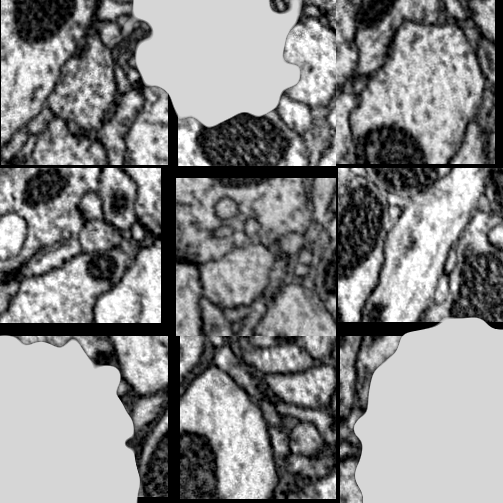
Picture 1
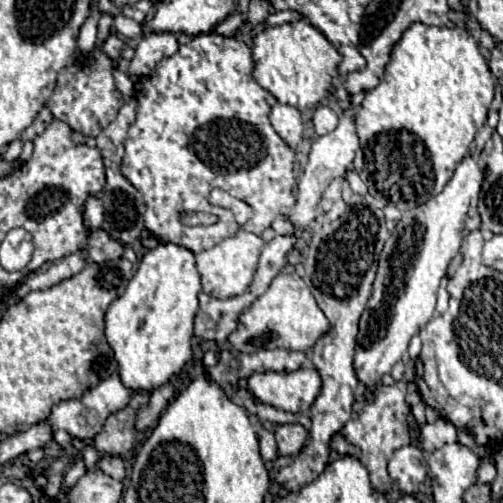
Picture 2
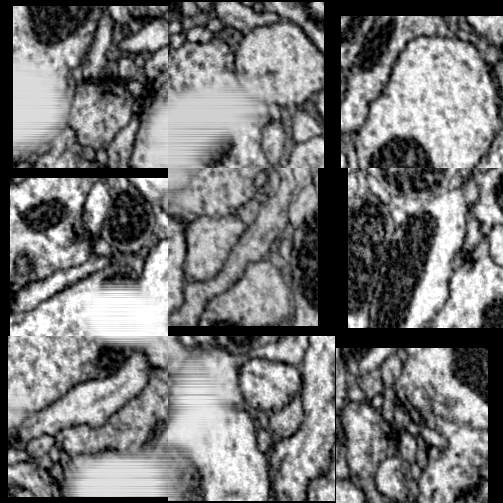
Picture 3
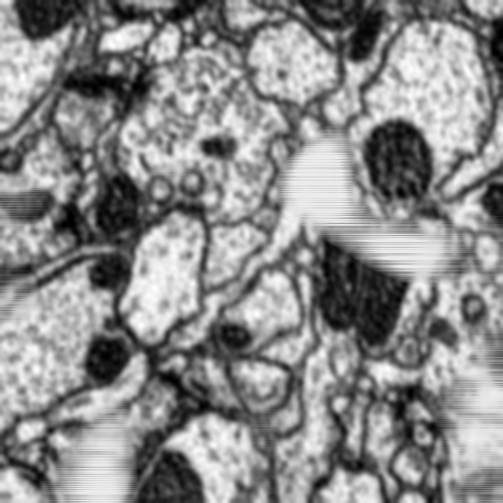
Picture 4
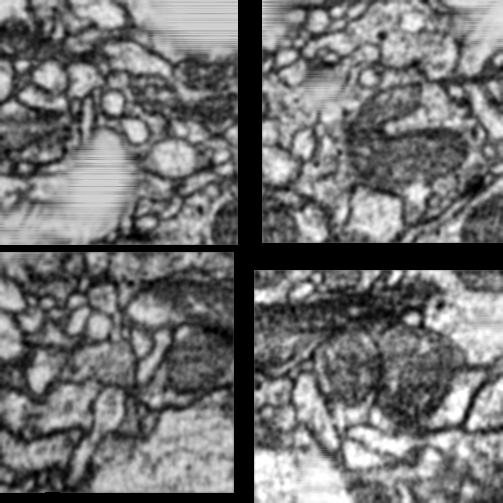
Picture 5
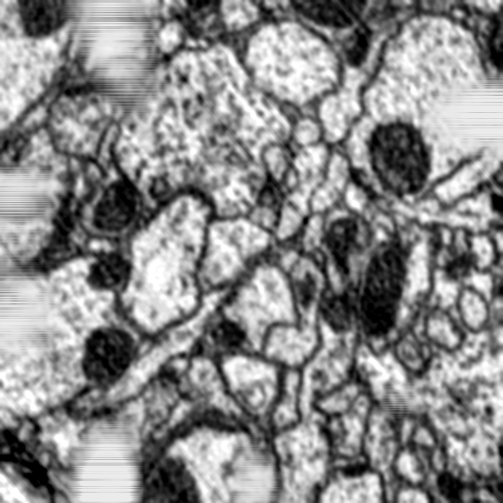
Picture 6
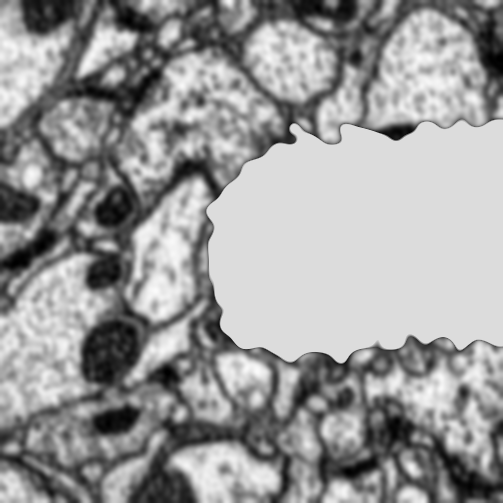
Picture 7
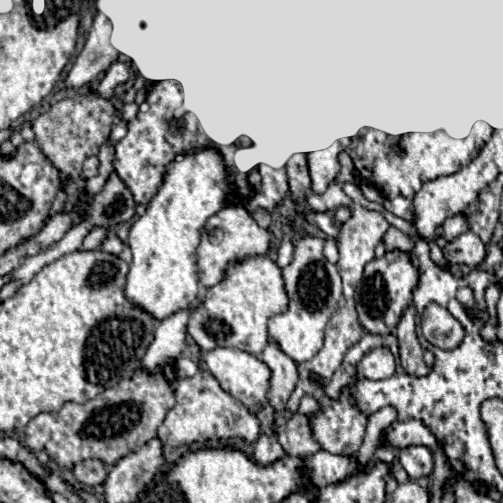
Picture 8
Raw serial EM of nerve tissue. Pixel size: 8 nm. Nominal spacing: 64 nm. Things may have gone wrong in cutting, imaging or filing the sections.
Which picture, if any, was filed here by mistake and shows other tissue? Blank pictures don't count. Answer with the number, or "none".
5

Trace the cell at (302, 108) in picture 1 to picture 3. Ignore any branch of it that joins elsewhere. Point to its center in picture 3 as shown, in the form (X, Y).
(274, 136)

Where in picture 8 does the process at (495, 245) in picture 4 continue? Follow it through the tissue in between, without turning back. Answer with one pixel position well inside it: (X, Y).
(467, 249)

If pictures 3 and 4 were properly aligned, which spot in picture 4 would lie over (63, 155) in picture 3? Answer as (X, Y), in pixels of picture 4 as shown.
(50, 150)

